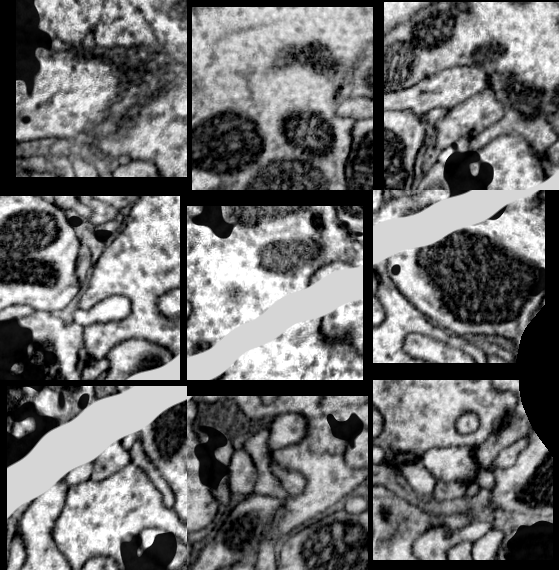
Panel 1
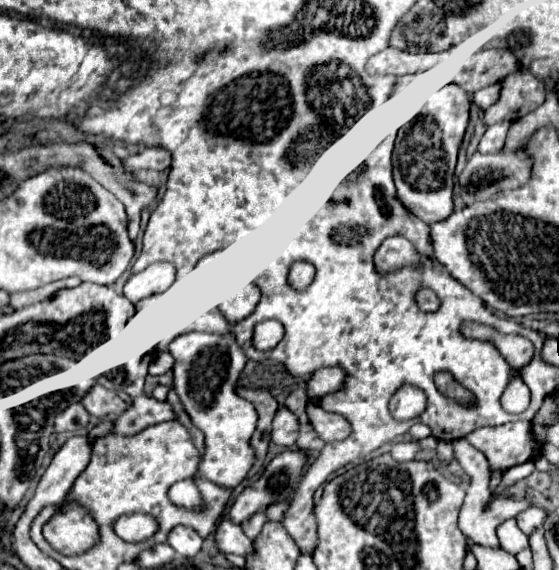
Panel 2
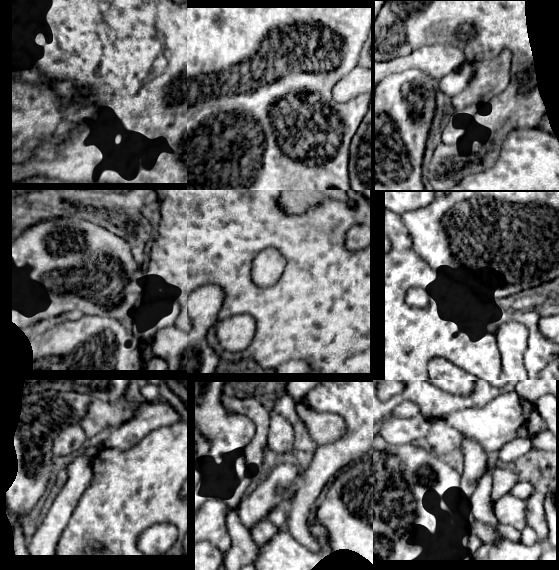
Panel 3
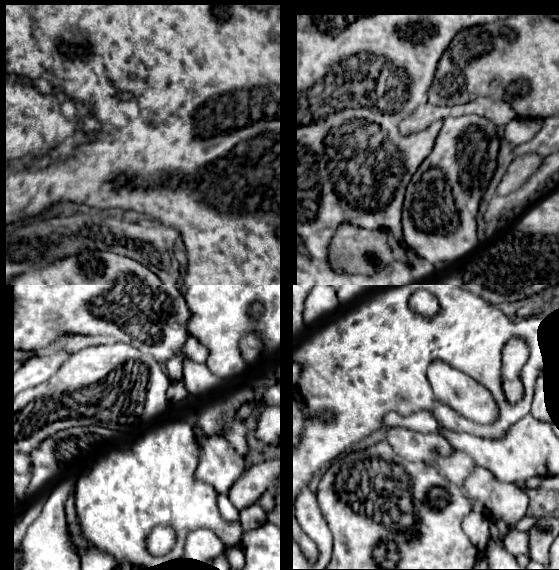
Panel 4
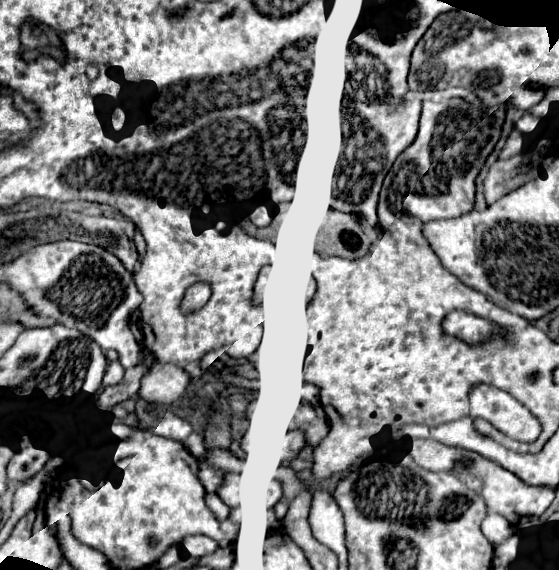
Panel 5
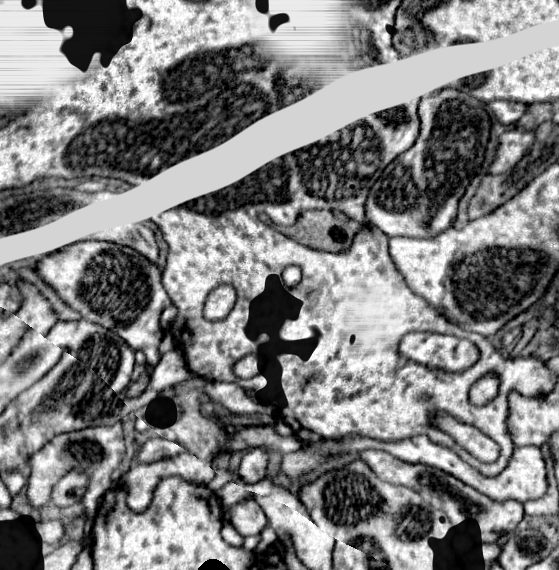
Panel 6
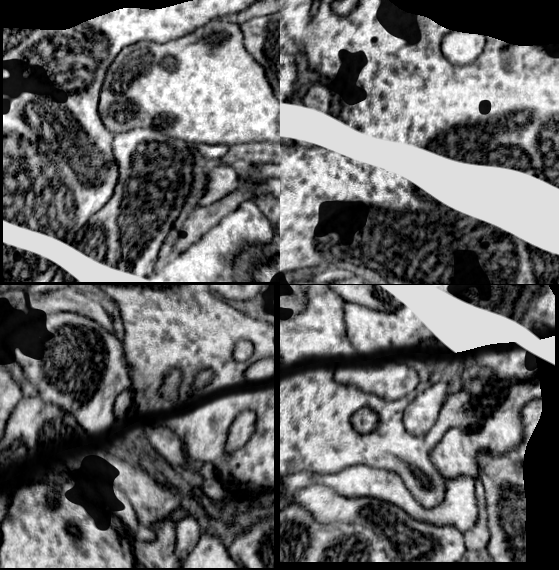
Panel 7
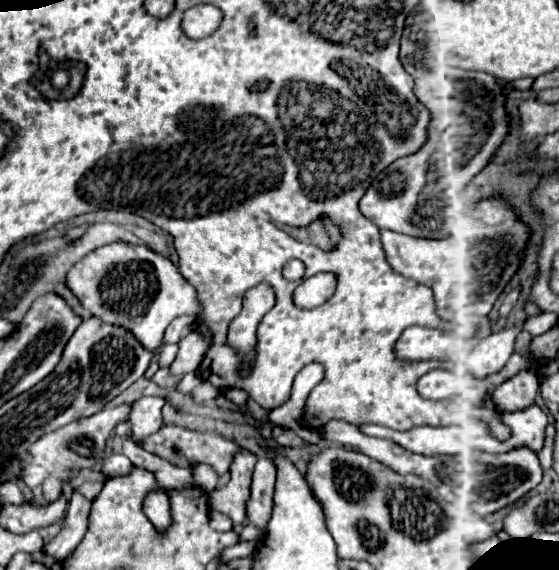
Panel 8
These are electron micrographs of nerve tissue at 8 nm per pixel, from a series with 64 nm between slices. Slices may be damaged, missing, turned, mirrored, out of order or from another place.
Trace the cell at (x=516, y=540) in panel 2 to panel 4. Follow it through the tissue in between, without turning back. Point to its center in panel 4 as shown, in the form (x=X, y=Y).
(x=516, y=543)

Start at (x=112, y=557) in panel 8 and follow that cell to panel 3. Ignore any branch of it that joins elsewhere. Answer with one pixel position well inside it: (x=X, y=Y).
(x=134, y=489)

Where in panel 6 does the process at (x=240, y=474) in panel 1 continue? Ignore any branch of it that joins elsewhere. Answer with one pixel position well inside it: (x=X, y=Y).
(x=254, y=467)

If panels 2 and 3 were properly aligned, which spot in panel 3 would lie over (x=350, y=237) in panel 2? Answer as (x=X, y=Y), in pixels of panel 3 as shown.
(x=314, y=228)

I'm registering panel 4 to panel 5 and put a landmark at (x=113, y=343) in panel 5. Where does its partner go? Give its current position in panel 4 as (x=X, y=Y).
(x=175, y=362)

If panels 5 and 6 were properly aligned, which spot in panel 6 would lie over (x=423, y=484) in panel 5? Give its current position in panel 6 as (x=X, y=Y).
(x=392, y=498)

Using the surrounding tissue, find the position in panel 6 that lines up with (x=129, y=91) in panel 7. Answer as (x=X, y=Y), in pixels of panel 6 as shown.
(x=425, y=17)

